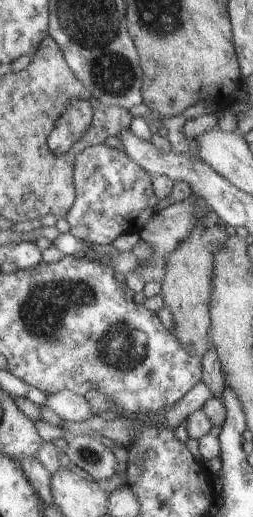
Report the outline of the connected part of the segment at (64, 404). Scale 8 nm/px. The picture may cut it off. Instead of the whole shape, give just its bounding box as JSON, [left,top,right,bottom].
[45,390,92,421]

